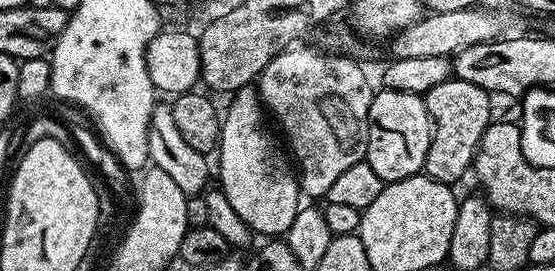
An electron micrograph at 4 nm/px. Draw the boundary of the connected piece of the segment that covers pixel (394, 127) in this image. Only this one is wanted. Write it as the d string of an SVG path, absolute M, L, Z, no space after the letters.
M388 89L378 90L369 110L369 140L365 159L386 183L406 179L424 168L430 134L429 114L422 96Z

